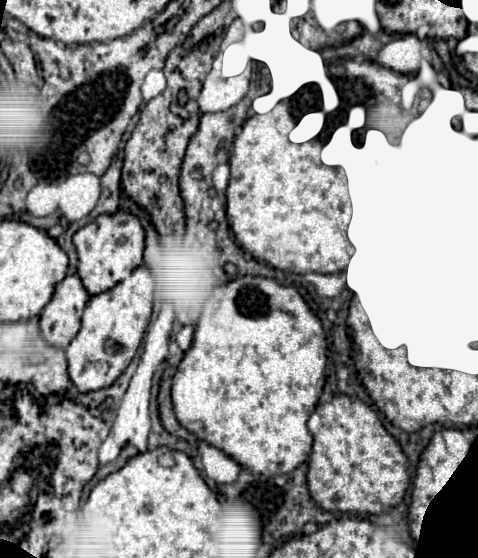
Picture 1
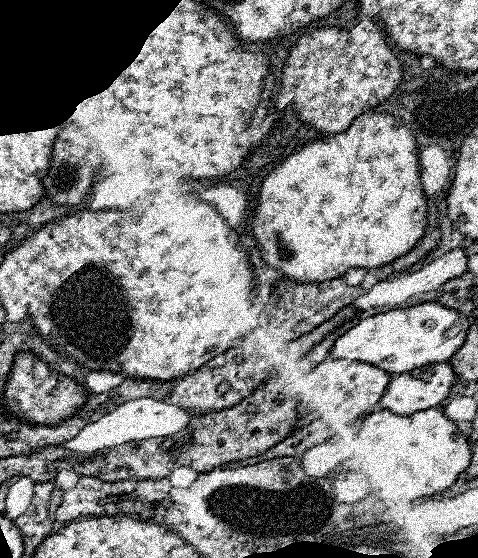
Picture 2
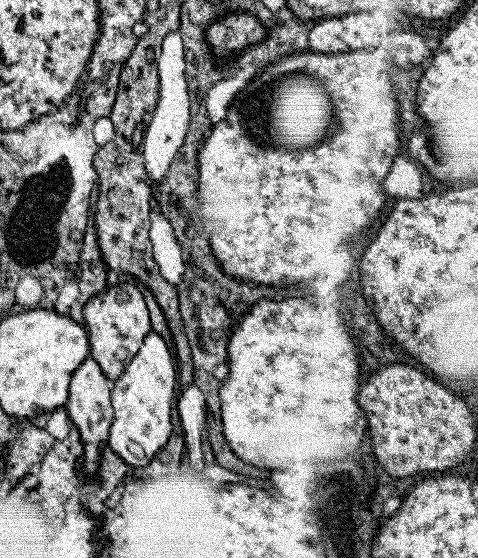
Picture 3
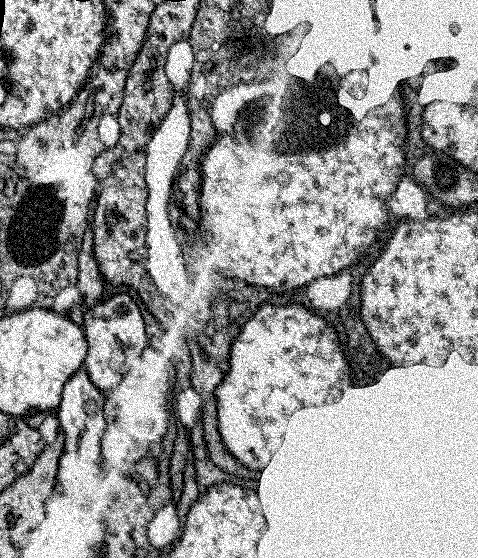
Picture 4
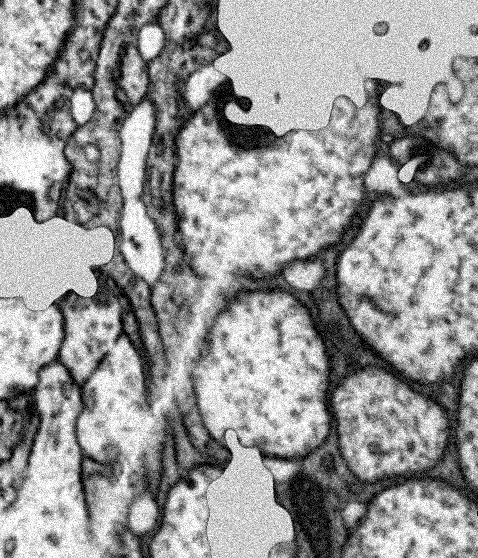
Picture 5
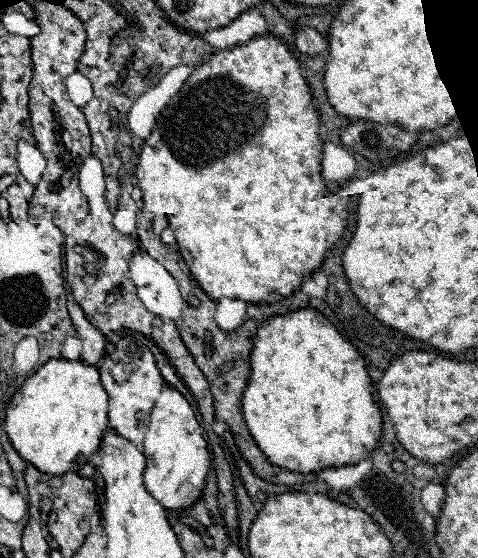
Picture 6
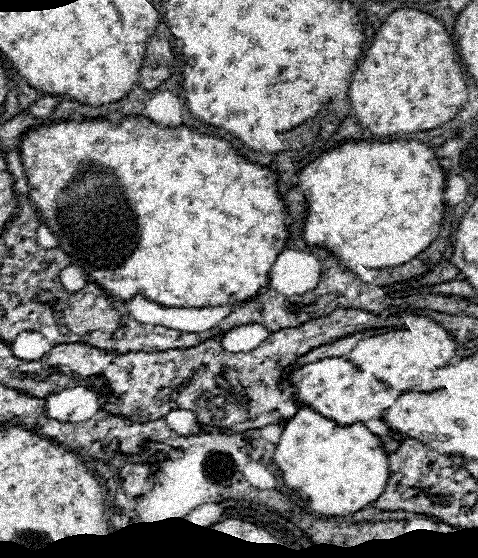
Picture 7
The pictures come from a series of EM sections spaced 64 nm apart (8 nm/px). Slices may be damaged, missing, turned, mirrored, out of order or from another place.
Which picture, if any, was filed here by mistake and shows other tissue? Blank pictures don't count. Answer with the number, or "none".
none

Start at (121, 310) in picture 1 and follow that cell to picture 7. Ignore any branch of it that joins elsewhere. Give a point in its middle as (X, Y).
(409, 359)

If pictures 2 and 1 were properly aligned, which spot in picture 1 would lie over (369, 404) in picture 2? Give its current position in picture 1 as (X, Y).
(79, 270)

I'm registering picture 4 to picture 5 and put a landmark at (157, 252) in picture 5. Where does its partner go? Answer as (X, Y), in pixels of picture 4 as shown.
(184, 272)

